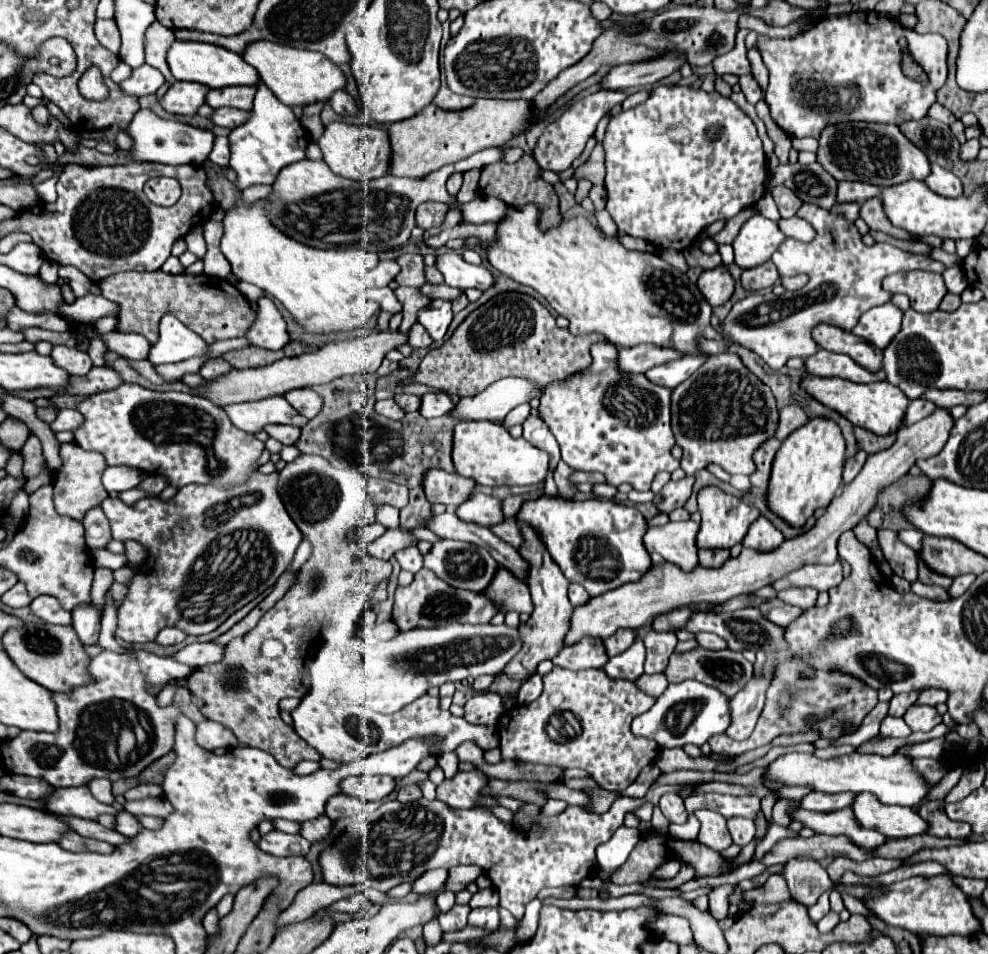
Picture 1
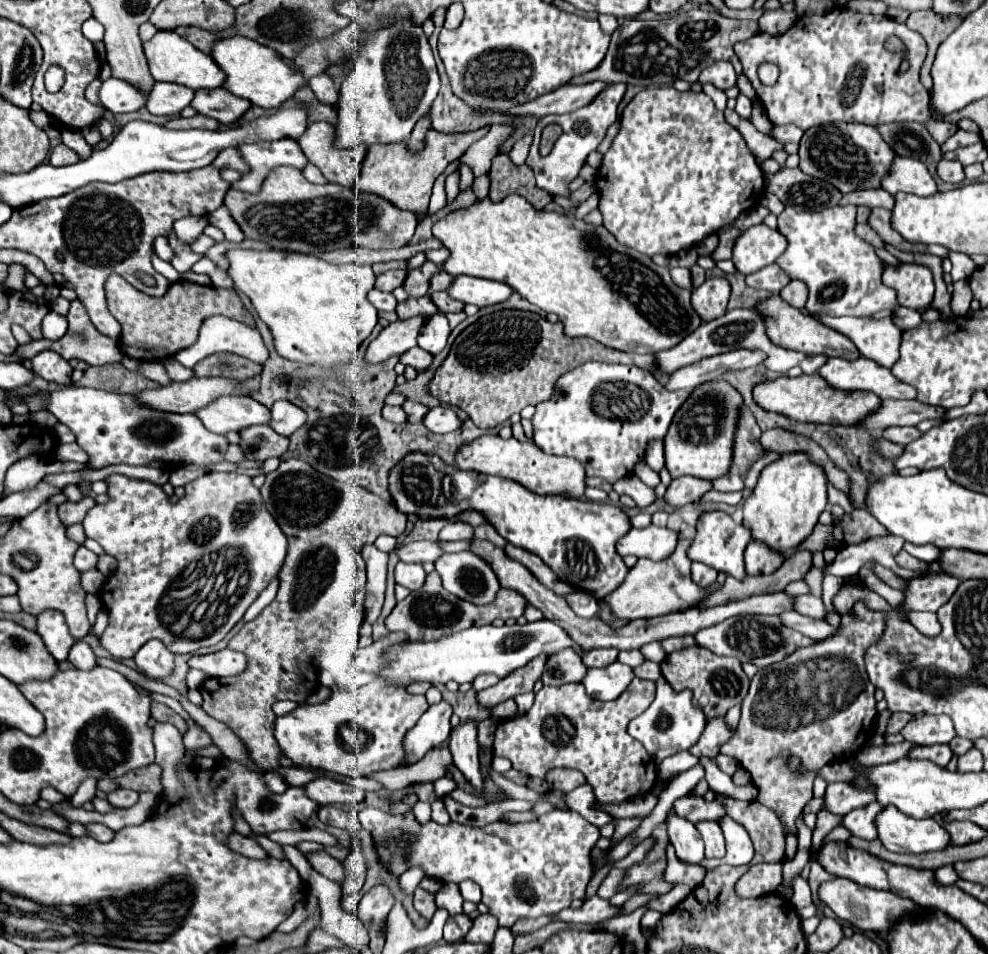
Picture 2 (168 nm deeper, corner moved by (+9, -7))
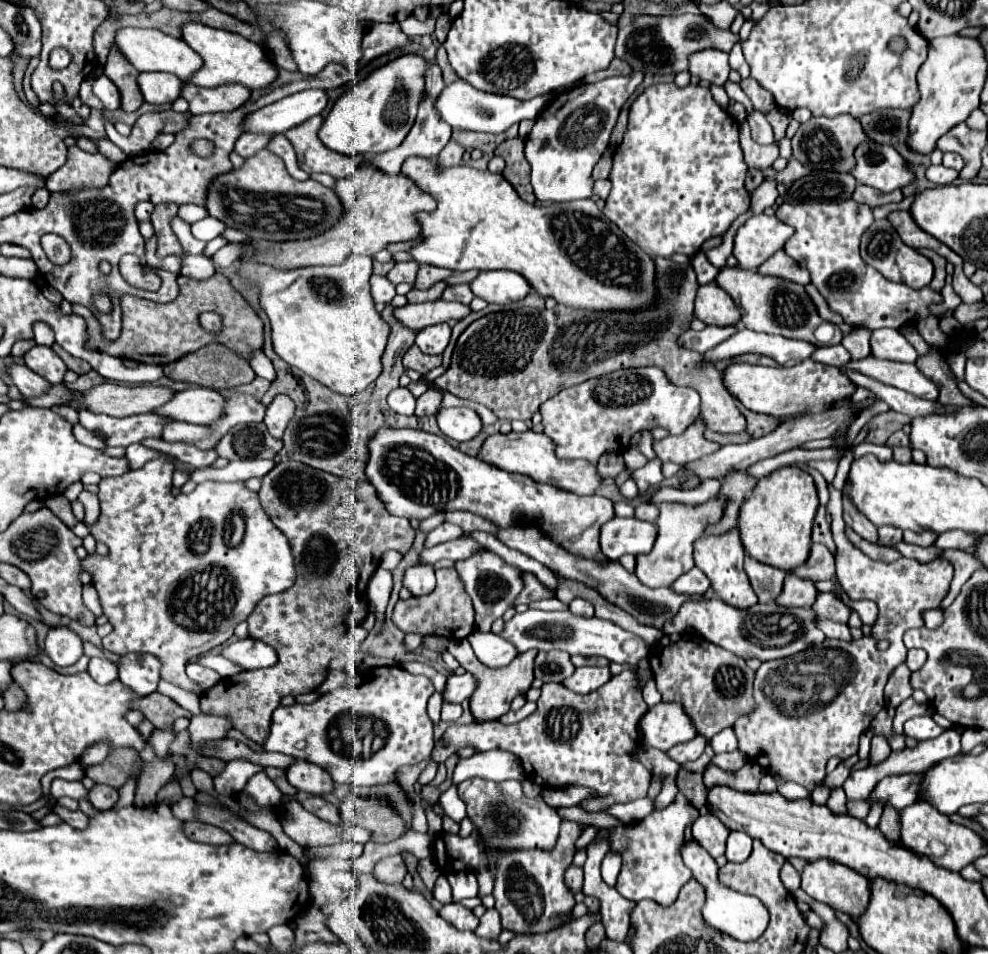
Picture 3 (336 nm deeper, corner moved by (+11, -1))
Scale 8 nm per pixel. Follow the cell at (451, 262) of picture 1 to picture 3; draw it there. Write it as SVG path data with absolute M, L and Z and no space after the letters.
M482 271L474 281L470 281L470 289L486 303L506 305L526 297L530 285L522 275L512 271Z

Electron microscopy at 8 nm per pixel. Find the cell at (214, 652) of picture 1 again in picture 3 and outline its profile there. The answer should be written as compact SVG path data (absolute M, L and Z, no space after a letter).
M238 639L230 645L226 645L220 651L222 657L226 657L228 661L240 665L242 669L260 669L260 667L270 667L278 661L276 651L256 639Z

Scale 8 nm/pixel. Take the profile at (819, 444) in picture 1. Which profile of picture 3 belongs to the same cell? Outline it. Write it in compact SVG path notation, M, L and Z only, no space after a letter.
M786 465L768 477L760 477L752 495L740 507L738 531L746 553L760 563L768 563L784 571L802 565L810 553L810 533L816 511L818 493L808 471L798 465Z

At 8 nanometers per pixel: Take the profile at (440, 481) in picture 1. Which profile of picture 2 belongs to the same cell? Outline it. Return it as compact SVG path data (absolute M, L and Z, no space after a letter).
M408 453L398 461L388 473L388 491L400 513L414 513L420 519L450 519L468 509L482 513L508 543L540 555L562 581L590 591L596 599L612 593L628 573L614 545L632 525L628 515L612 503L538 495L512 479L462 471L426 453Z

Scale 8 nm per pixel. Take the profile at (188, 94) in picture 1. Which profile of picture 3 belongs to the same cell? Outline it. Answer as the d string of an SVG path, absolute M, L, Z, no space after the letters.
M142 73L138 75L144 101L152 105L172 105L184 87L184 83L170 73Z

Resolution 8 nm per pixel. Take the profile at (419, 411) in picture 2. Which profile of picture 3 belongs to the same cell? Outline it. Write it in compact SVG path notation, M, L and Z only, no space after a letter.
M428 389L424 395L420 395L416 399L416 415L418 417L430 417L430 415L438 413L440 401L442 401L442 395L434 389Z

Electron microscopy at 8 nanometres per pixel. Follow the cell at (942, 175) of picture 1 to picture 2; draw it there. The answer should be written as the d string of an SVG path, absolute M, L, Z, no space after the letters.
M896 155L892 161L892 171L888 171L888 177L884 177L882 181L882 189L890 195L914 193L920 197L928 197L936 193L936 183L930 177L926 165L920 165L920 161L912 157Z

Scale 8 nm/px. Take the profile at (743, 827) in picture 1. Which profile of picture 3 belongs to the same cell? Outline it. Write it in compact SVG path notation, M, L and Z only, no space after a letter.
M732 831L728 837L728 843L726 843L726 859L734 861L734 863L738 863L738 861L742 863L748 859L750 851L752 851L752 837L746 833Z

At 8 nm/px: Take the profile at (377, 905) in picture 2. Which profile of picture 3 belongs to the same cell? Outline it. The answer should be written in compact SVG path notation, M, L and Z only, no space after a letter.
M400 855L386 857L386 859L382 859L374 867L374 877L380 883L386 883L386 885L398 885L398 883L402 883L404 875L406 875L406 865L404 865L404 861L402 861Z

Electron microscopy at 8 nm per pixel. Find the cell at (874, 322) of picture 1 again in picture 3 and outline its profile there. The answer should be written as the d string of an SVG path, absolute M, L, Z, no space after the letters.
M876 329L870 337L872 355L878 359L890 359L890 361L902 361L902 363L914 363L918 353L916 349L902 337L898 329Z

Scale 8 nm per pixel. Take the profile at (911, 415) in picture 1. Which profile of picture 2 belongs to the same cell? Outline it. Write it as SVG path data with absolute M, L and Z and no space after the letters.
M890 427L890 429L884 429L882 431L882 437L892 441L892 443L898 443L898 445L908 445L910 441L918 439L922 433L916 429L916 427Z

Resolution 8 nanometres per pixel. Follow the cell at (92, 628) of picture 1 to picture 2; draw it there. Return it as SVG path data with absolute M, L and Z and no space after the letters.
M82 641L74 643L74 647L70 649L70 655L68 655L68 661L76 669L82 669L82 671L88 671L88 669L96 667L96 655L94 655L94 651L90 649L90 645L86 645Z

